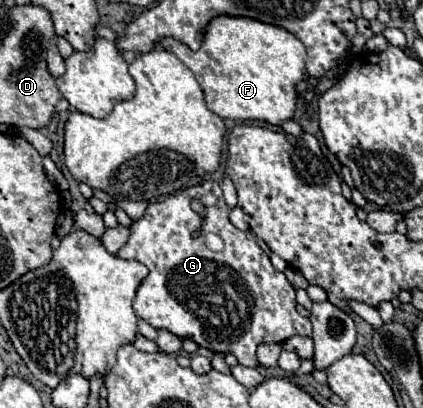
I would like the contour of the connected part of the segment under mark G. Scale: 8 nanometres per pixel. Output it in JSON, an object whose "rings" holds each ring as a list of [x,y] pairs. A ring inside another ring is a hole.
{"rings":[[[205,180],[203,184],[183,190],[179,194],[149,202],[143,218],[135,220],[129,230],[131,236],[127,244],[117,252],[117,256],[123,260],[137,260],[147,266],[149,274],[137,288],[133,310],[137,318],[149,322],[153,328],[169,330],[179,338],[189,338],[211,352],[235,354],[239,364],[251,368],[255,368],[255,352],[259,344],[281,344],[297,334],[311,336],[309,318],[303,318],[295,308],[297,302],[293,286],[287,282],[283,272],[277,272],[271,266],[269,256],[257,244],[255,234],[241,232],[229,222],[229,208],[223,200],[223,192],[217,182]],[[193,200],[199,200],[203,204],[203,216],[191,208]],[[207,232],[217,232],[223,238],[225,248],[221,252],[211,252],[205,246],[203,236]]]}

